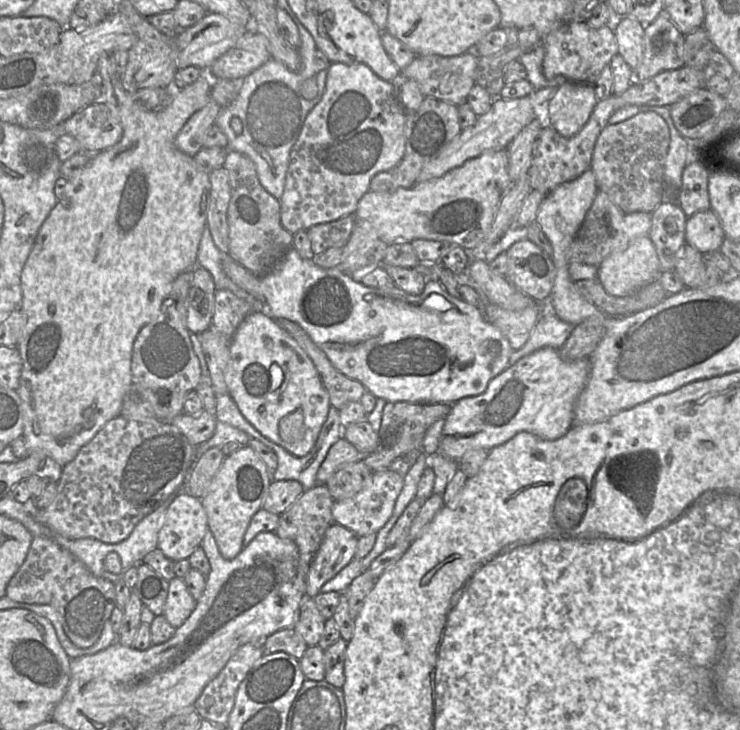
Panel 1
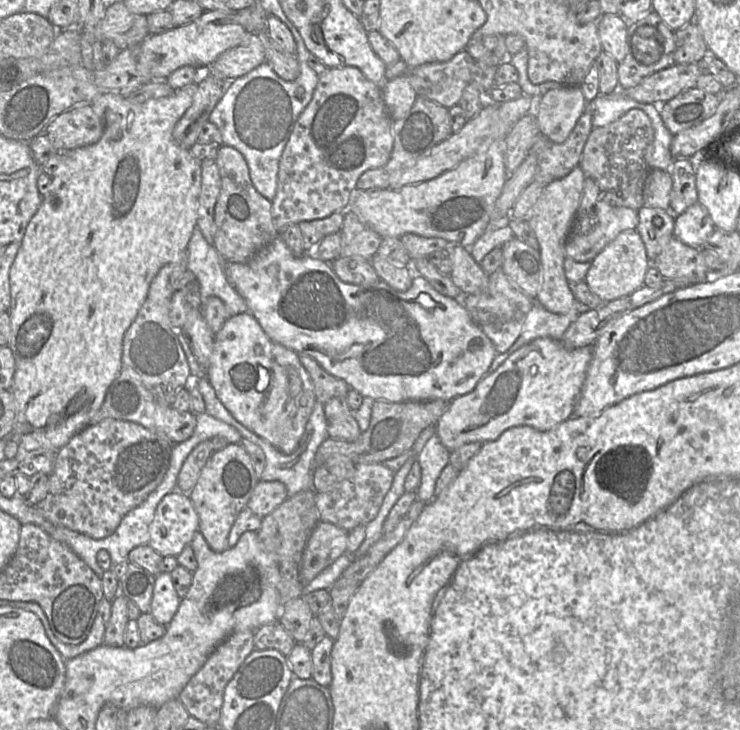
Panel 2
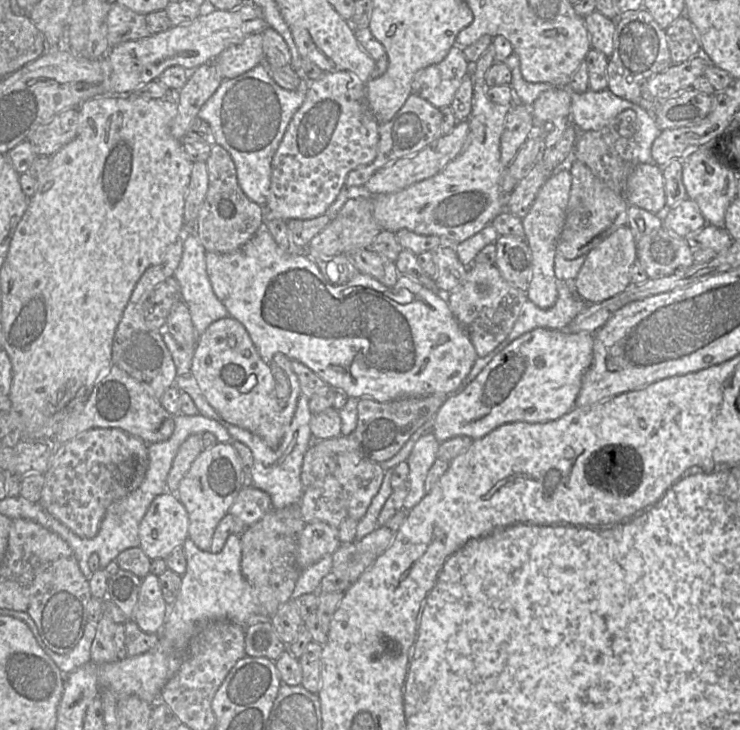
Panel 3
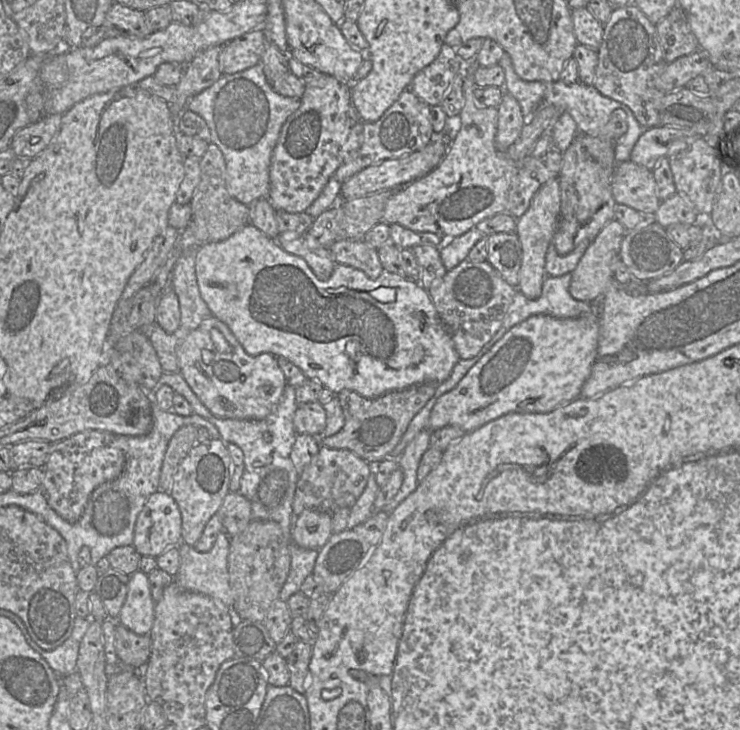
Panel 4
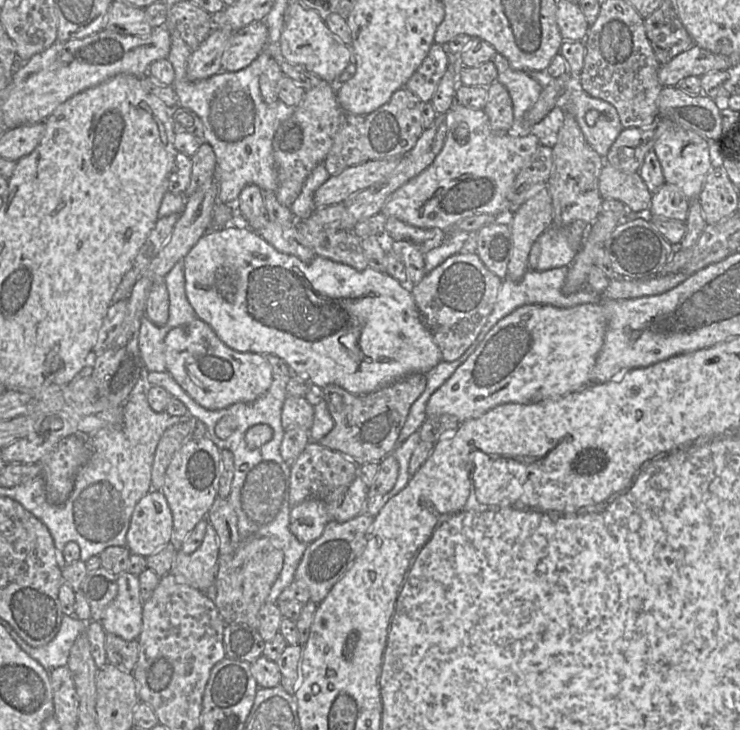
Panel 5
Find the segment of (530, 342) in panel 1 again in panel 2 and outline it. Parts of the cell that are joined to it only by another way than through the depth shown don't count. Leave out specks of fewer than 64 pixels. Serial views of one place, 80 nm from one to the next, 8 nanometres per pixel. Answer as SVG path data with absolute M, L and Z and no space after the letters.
M534 303L526 316L521 334L516 342L508 351L497 355L490 366L489 372L495 370L511 352L537 338L546 337L561 340L564 332L579 314L578 311L571 311L568 314L555 314Z

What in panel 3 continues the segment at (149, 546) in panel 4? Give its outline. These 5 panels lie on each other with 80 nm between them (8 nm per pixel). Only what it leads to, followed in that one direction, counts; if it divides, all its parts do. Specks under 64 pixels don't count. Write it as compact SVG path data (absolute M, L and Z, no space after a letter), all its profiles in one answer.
M175 492L158 495L139 526L139 547L152 560L167 558L188 538L189 517Z

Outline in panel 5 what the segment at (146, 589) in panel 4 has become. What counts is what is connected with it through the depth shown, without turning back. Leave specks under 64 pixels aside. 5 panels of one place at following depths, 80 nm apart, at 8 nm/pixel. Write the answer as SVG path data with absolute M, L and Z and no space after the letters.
M131 574L118 575L117 579L118 586L115 597L105 611L101 622L88 624L99 624L102 626L108 638L116 637L136 641L142 628L141 614L143 607L143 600L139 592L138 579L136 575Z

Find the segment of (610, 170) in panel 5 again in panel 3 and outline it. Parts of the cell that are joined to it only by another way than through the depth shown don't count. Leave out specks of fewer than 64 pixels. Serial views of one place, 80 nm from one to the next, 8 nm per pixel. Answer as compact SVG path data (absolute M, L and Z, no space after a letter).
M637 164L626 180L623 197L631 206L658 213L666 206L662 167Z

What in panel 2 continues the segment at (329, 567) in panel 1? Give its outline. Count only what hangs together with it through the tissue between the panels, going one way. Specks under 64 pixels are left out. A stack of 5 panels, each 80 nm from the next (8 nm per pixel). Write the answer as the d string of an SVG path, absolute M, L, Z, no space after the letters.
M319 522L312 531L300 564L303 586L347 553L348 532L334 524Z

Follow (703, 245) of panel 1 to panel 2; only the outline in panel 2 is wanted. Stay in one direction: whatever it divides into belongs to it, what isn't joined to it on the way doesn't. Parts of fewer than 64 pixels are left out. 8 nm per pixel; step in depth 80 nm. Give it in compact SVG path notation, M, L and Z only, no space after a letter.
M699 203L688 207L674 220L674 237L695 248L703 248L706 239L715 230L711 216Z

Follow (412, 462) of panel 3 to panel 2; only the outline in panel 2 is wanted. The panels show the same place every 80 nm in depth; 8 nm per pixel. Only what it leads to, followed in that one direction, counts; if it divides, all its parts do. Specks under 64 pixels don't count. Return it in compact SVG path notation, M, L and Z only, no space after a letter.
M434 435L416 455L421 468L421 482L415 492L419 501L429 502L435 498L436 481L442 470L449 464L450 451Z

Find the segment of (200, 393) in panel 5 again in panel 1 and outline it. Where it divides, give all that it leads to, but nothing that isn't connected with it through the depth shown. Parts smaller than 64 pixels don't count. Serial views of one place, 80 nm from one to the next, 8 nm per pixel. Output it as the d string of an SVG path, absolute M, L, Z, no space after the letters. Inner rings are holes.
M252 312L237 328L229 345L230 362L226 369L225 382L229 395L244 417L266 438L284 447L291 454L303 457L315 446L320 431L331 409L330 397L320 375L306 351L266 312ZM302 411L307 428L305 437L297 442L287 442L280 432L280 423L288 415Z

